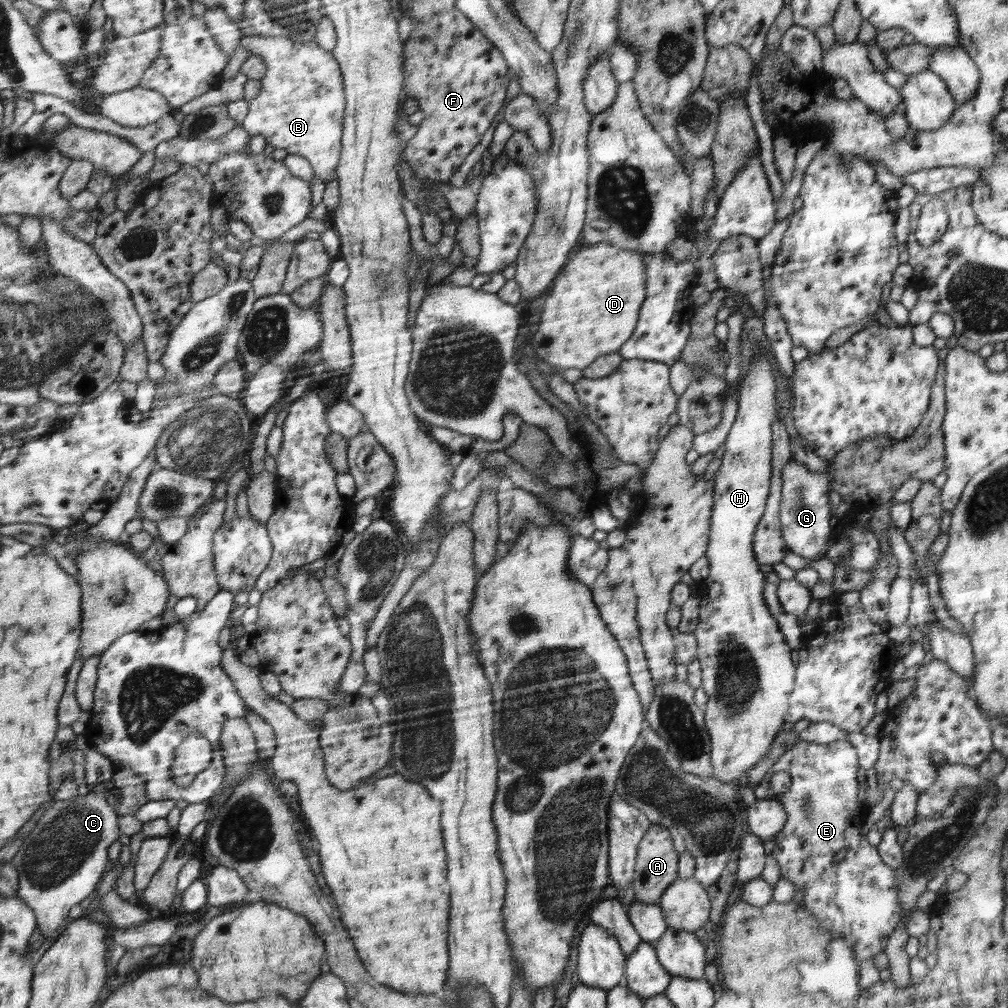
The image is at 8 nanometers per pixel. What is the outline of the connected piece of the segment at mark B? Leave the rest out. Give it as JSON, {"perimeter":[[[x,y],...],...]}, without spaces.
{"perimeter":[[[258,33],[243,35],[239,49],[248,49],[266,65],[261,88],[248,103],[243,127],[249,134],[263,134],[275,149],[286,149],[308,160],[315,176],[325,184],[338,175],[342,158],[345,92],[342,69],[331,52],[312,42],[298,42],[285,36]]]}

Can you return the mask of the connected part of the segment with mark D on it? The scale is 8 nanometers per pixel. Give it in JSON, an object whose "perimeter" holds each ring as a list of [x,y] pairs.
{"perimeter":[[[612,243],[589,245],[578,251],[572,258],[572,264],[564,268],[560,280],[552,286],[540,326],[536,326],[532,348],[540,360],[560,371],[579,368],[583,369],[584,378],[604,378],[623,361],[617,353],[618,348],[630,338],[644,300],[646,278],[644,262],[638,251],[616,248]]]}

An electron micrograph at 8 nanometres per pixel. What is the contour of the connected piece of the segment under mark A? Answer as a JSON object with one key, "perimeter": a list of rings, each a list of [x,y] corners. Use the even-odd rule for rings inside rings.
{"perimeter":[[[652,823],[639,842],[632,882],[636,893],[635,901],[656,905],[662,902],[664,891],[679,879],[679,855],[673,847],[670,829]]]}

